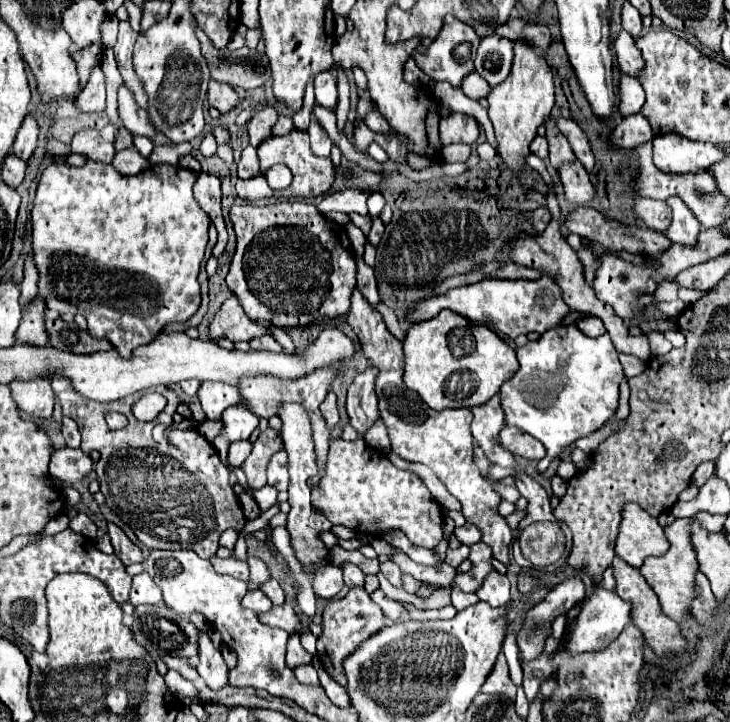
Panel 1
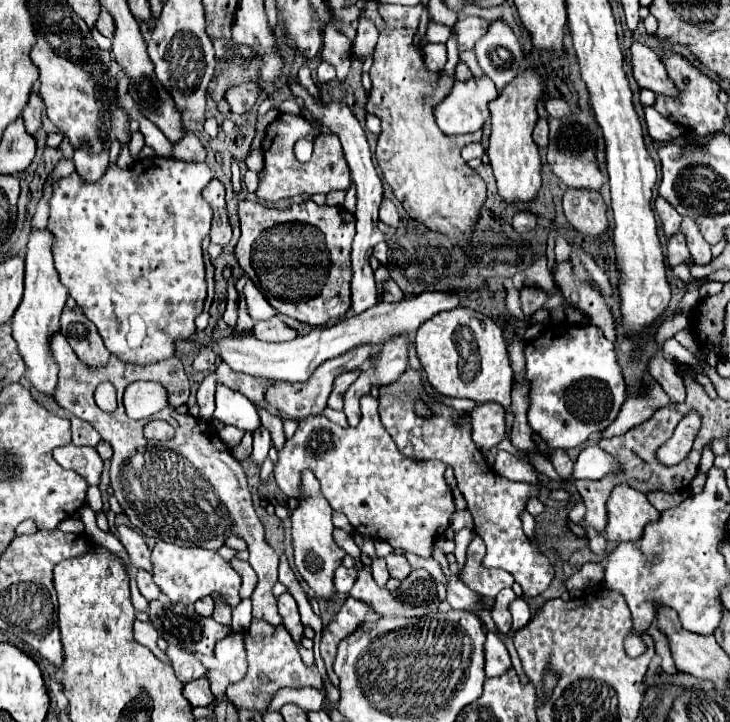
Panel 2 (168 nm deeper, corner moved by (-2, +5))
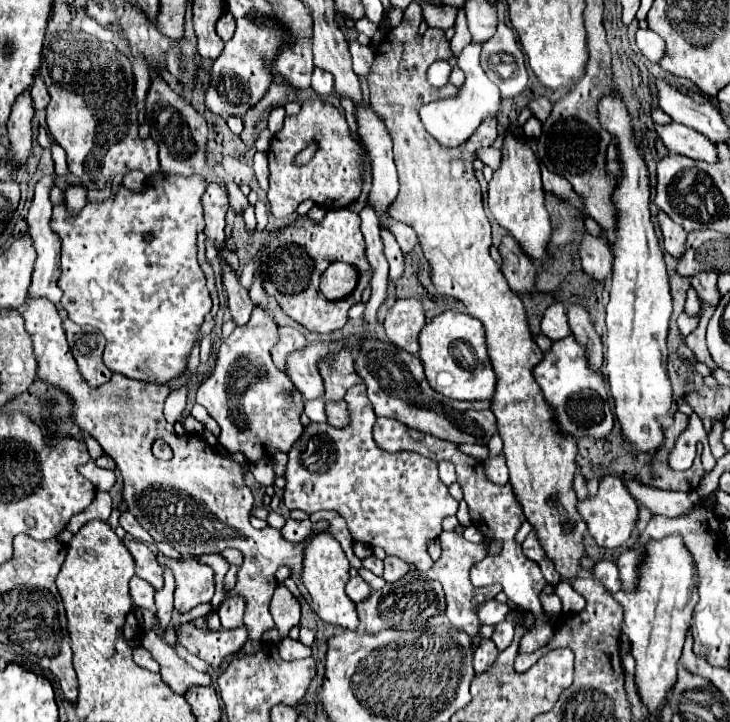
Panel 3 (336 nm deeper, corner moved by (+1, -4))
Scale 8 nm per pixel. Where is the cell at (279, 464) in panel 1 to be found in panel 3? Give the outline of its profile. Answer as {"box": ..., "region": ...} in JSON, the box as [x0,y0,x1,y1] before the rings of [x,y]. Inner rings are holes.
{"box":[284,383,458,571],"region":[[[356,383],[348,389],[344,397],[350,413],[350,423],[342,429],[330,427],[328,423],[310,423],[300,439],[292,445],[286,471],[286,489],[284,505],[288,509],[304,509],[306,513],[316,513],[330,509],[340,513],[346,523],[352,539],[362,541],[370,547],[382,547],[386,555],[396,555],[410,565],[416,565],[418,571],[432,567],[432,559],[426,551],[426,543],[436,539],[442,533],[442,519],[446,515],[456,515],[458,501],[448,493],[448,487],[438,477],[438,465],[432,459],[422,457],[412,451],[388,453],[380,449],[372,439],[372,427],[376,413],[368,401],[366,389],[362,383]]]}

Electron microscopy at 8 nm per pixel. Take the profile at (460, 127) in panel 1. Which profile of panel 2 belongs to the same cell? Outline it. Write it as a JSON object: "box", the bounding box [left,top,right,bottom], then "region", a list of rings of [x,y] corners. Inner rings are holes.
{"box":[435,76,497,134],"region":[[[485,76],[481,80],[471,78],[457,82],[449,96],[435,108],[437,126],[445,134],[477,132],[489,118],[489,100],[497,96],[495,84]]]}

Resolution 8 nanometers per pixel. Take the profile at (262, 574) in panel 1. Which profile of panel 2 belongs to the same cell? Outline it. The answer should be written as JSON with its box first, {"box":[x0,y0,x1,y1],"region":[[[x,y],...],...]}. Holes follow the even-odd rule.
{"box":[51,334,283,626],"region":[[[57,334],[51,340],[51,350],[59,360],[59,388],[55,392],[57,404],[71,412],[73,416],[89,422],[101,434],[105,442],[111,444],[111,488],[113,496],[121,504],[123,512],[131,524],[151,538],[163,538],[173,544],[195,544],[199,548],[217,550],[223,546],[223,534],[239,534],[249,546],[249,564],[255,568],[259,582],[251,596],[253,600],[253,618],[267,620],[277,626],[283,622],[277,610],[276,598],[271,596],[271,588],[277,582],[277,554],[263,538],[263,526],[253,510],[251,492],[247,486],[245,472],[241,464],[231,456],[229,448],[217,438],[215,428],[205,420],[195,420],[193,416],[179,414],[177,408],[189,398],[189,380],[179,358],[161,360],[155,364],[133,364],[125,362],[119,356],[111,354],[109,362],[91,370],[81,362],[67,340]],[[109,380],[117,390],[117,410],[107,414],[95,404],[95,388]],[[137,380],[155,380],[161,382],[167,392],[171,392],[173,406],[159,412],[155,418],[165,420],[173,426],[175,434],[171,440],[149,440],[143,434],[145,420],[131,420],[123,408],[123,392],[131,382]],[[149,450],[153,450],[153,466],[149,464]],[[131,462],[137,462],[137,468],[131,468]],[[239,470],[239,472],[237,472]],[[153,480],[153,482],[151,482]]]}

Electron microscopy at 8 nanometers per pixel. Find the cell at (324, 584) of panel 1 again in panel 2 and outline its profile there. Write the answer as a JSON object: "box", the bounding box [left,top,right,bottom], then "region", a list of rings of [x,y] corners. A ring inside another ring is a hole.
{"box":[333,566,357,594],"region":[[[339,566],[339,568],[335,570],[335,578],[333,578],[335,590],[341,592],[341,594],[349,594],[351,584],[355,582],[355,572],[357,572],[357,568],[345,568],[345,566]]]}

